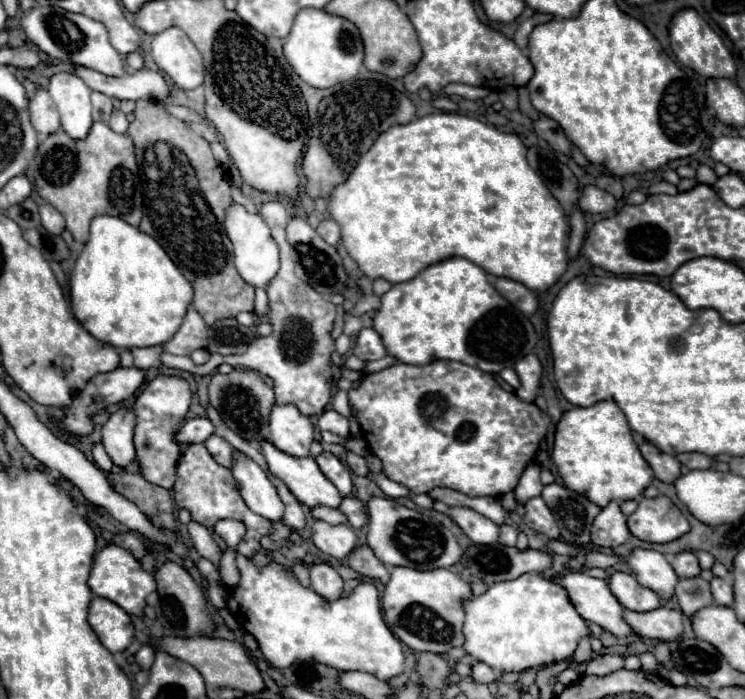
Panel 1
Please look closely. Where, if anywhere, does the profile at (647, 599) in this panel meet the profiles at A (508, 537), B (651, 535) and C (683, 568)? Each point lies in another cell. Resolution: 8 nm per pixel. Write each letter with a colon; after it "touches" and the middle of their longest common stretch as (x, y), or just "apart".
A: apart
B: apart
C: apart

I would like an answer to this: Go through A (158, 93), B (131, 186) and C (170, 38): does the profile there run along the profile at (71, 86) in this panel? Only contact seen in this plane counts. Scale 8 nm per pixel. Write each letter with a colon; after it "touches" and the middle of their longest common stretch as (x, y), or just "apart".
A: touches (82, 80)
B: touches (73, 137)
C: apart

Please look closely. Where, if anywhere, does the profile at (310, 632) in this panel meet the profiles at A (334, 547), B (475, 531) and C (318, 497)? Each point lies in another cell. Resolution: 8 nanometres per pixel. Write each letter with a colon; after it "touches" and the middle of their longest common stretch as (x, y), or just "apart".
A: apart
B: apart
C: apart

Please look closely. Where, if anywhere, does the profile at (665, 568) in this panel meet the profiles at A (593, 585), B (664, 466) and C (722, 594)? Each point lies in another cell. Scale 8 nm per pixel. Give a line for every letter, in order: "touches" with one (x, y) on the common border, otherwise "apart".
A: apart
B: apart
C: apart

